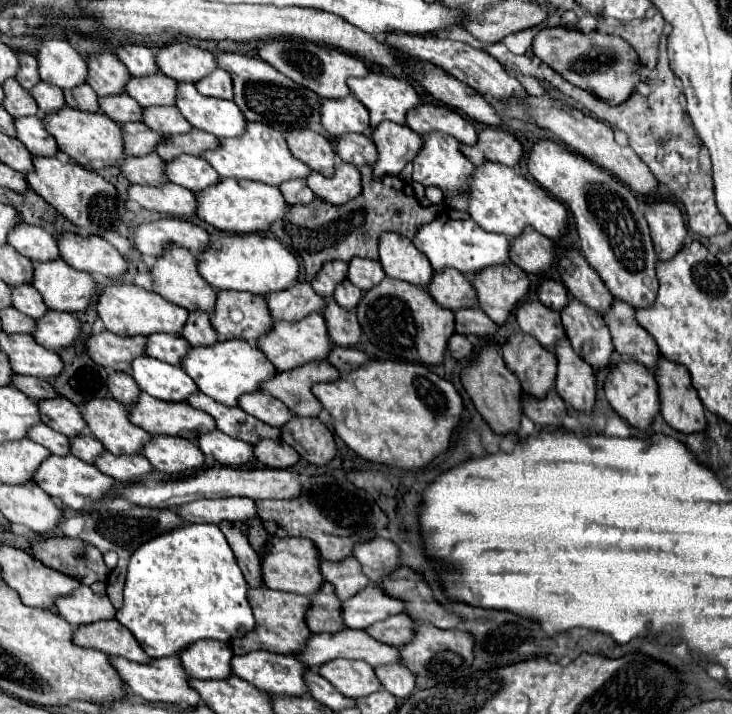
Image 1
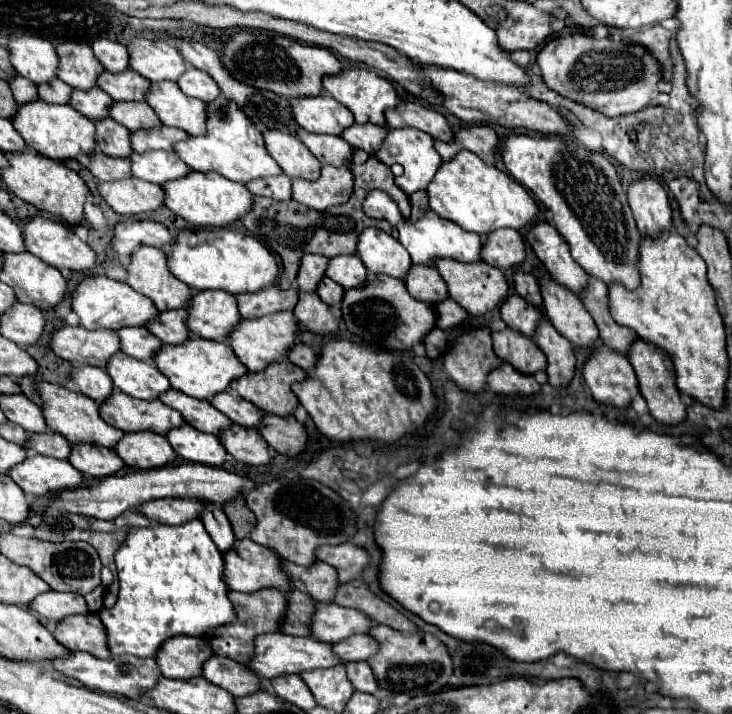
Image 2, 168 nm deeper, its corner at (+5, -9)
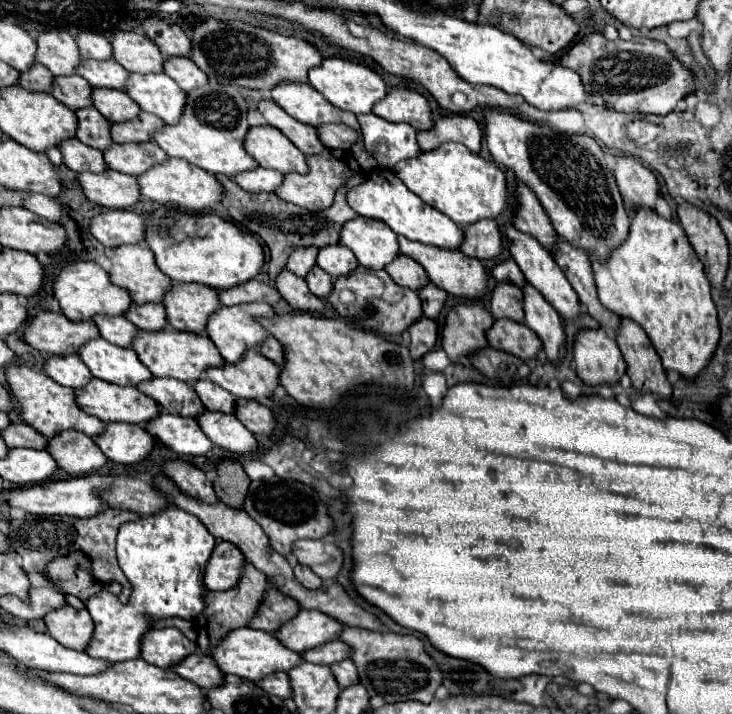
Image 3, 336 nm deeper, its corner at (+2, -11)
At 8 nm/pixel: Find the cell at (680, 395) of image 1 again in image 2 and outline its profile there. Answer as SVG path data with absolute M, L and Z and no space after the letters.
M636 340L630 350L628 350L628 360L638 376L638 388L640 388L640 394L646 398L648 402L648 410L650 414L658 420L658 422L664 422L664 424L678 424L686 418L686 406L684 402L680 400L680 392L676 388L676 378L674 378L674 366L672 366L672 360L670 356L654 346L654 344L646 344L644 340Z

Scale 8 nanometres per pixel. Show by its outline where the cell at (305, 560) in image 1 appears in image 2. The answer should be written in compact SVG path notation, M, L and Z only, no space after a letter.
M248 538L236 540L234 550L224 554L226 586L236 592L254 592L266 586L288 588L290 580L282 572L282 560L266 546Z

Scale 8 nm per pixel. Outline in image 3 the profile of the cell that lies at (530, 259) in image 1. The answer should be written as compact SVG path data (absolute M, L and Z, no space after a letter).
M479 220L477 224L469 224L469 228L465 228L465 244L461 244L459 250L479 260L497 258L503 252L503 236L497 222Z

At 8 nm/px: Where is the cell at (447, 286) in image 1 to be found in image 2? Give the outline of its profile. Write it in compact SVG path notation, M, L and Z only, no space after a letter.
M410 266L410 274L404 278L406 290L422 302L440 302L448 298L446 284L434 266Z

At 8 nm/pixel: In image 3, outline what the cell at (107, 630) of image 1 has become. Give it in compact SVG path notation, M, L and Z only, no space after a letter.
M65 606L59 608L57 612L49 612L49 616L43 618L47 624L49 634L63 646L85 652L95 626L93 626L93 618L87 610L75 610L73 606Z

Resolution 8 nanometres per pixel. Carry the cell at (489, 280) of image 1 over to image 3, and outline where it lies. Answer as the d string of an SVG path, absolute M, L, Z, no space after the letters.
M399 236L399 248L401 248L401 254L411 256L421 266L425 266L431 282L439 286L441 290L445 290L447 294L463 298L463 300L481 300L487 294L489 276L485 266L477 258L465 256L463 252L445 252L445 248L429 248L425 244L413 244L411 240L405 240L403 236Z

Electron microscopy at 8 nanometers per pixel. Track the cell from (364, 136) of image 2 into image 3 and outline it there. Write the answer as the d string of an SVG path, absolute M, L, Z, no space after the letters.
M325 124L325 126L319 126L317 132L323 144L327 144L329 148L339 148L339 150L349 150L359 138L359 134L345 124Z

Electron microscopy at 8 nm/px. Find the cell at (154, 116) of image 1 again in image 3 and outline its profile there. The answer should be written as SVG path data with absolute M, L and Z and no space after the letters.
M95 88L93 104L109 122L129 122L141 114L139 104L135 104L125 92L109 88Z

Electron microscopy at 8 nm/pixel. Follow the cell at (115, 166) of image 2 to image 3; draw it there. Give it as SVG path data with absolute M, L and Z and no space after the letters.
M77 138L61 144L59 148L63 152L65 164L73 170L73 172L91 172L91 174L101 174L107 170L107 162L103 158L101 152L97 152L95 148L89 148L85 144L81 144Z

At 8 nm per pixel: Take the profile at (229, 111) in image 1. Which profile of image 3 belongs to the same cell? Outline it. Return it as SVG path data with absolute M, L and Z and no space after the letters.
M131 74L125 92L141 106L165 120L177 124L185 110L185 92L167 74Z

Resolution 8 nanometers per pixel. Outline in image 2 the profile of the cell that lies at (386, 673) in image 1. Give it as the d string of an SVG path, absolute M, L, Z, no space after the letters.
M348 662L344 668L346 668L346 676L350 678L356 690L368 692L368 694L374 694L378 690L378 682L370 672L368 662Z

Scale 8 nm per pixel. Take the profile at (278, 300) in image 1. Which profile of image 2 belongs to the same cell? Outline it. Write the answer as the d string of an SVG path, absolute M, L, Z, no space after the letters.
M268 286L258 294L240 294L238 312L242 318L258 318L262 314L272 314L280 310L294 310L296 304L296 290L280 290L278 286Z

